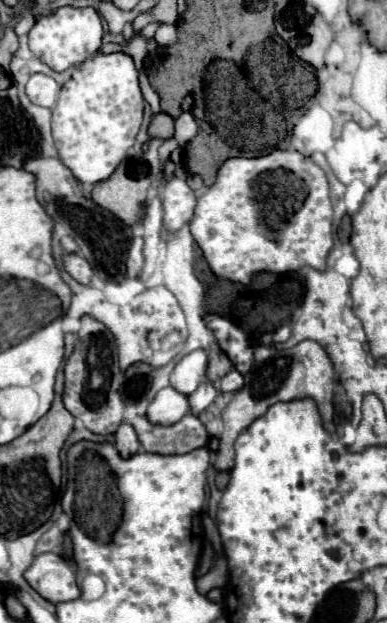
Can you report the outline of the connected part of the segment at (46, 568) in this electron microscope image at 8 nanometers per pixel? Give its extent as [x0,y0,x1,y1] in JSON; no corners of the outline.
[25,554,81,604]

